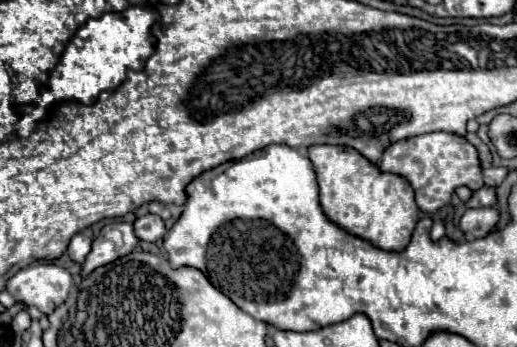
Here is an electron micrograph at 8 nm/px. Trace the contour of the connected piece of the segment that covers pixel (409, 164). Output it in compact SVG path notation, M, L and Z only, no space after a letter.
M430 132L398 140L386 148L378 168L404 176L416 192L418 208L426 214L434 214L438 208L448 204L458 186L468 186L470 190L480 190L484 186L478 150L466 138L450 132Z

